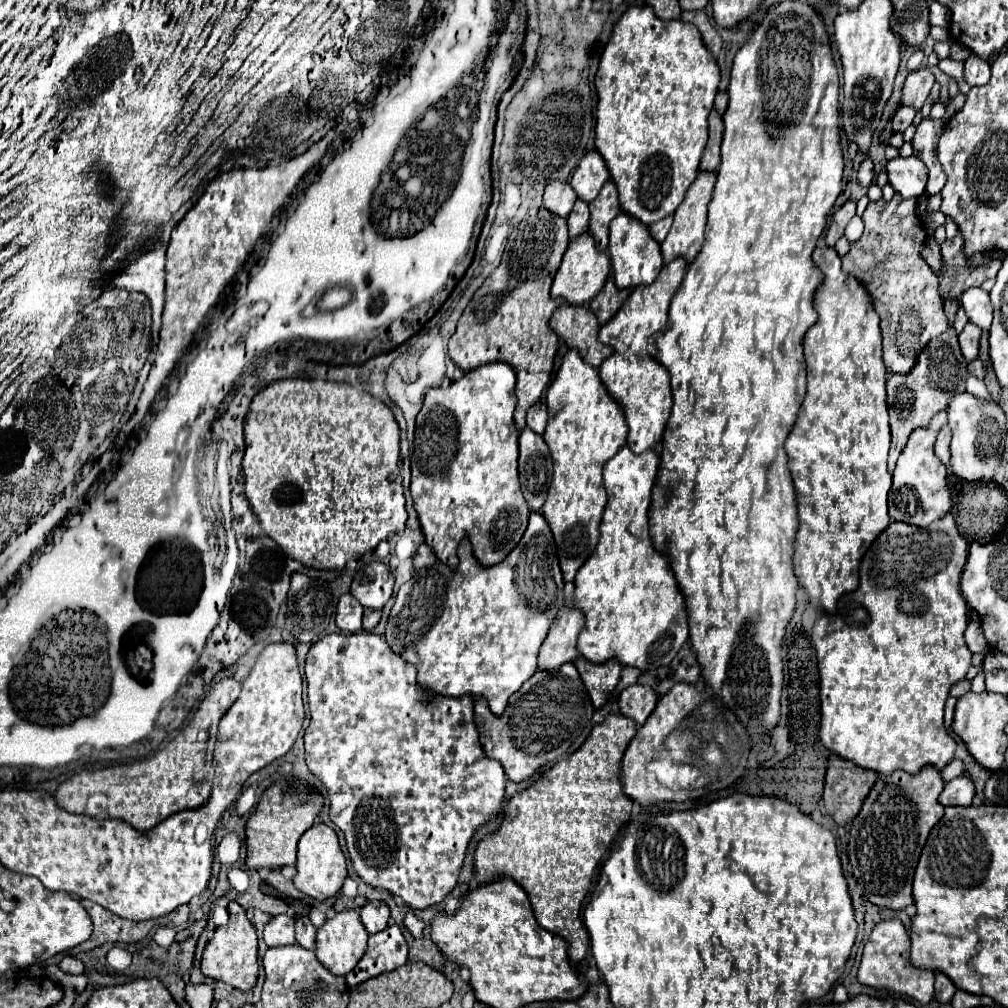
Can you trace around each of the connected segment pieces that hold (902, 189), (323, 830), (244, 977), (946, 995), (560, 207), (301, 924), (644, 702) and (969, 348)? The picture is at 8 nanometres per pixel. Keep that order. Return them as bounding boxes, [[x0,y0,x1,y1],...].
[[887,158,927,198],[293,822,347,900],[201,902,259,990],[935,972,955,1002],[545,182,577,216],[295,916,317,950],[619,684,659,726],[959,324,981,360]]

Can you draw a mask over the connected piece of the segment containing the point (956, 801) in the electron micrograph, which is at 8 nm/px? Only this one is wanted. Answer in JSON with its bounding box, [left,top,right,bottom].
[939,772,975,806]

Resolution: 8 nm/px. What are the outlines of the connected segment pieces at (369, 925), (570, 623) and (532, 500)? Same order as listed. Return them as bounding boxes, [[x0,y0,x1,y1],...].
[[361,900,389,934],[539,582,585,670],[519,428,551,510]]

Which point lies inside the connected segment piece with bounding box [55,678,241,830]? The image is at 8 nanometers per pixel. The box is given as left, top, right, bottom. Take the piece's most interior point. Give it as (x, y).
(143, 794)

